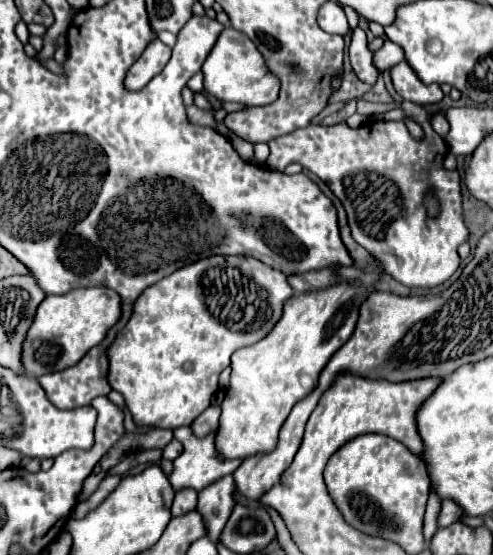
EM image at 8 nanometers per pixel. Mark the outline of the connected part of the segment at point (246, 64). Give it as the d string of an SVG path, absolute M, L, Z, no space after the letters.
M225 28L219 34L219 40L203 64L203 76L205 90L219 100L239 102L245 106L265 106L277 100L279 94L279 80L267 72L265 60L253 41L235 28Z

